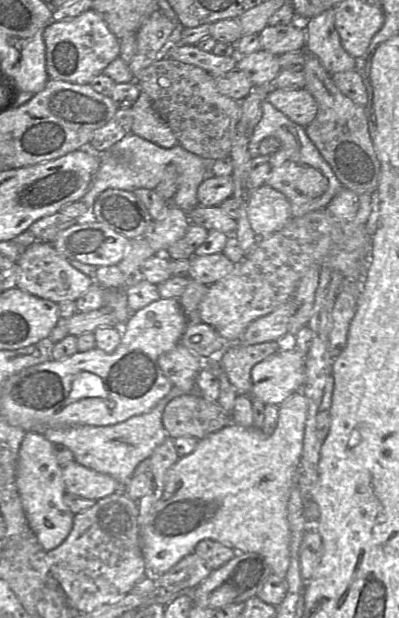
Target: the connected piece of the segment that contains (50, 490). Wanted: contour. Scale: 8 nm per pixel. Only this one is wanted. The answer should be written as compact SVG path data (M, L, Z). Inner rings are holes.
M29 431L22 440L17 462L16 485L27 521L38 542L46 552L57 548L72 530L75 514L64 501L67 491L62 477L62 466L56 458L53 443L41 432Z

